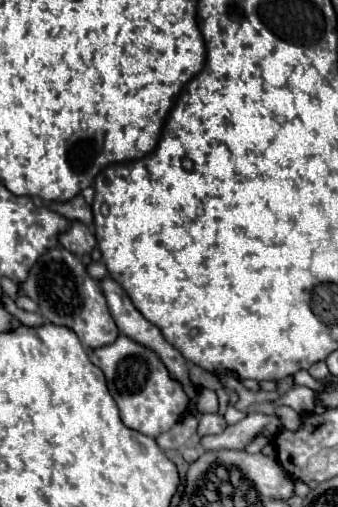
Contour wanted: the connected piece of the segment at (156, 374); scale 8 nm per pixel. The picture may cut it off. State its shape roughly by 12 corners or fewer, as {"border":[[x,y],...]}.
{"border":[[120,335],[92,351],[126,427],[168,431],[188,397],[156,353]]}

